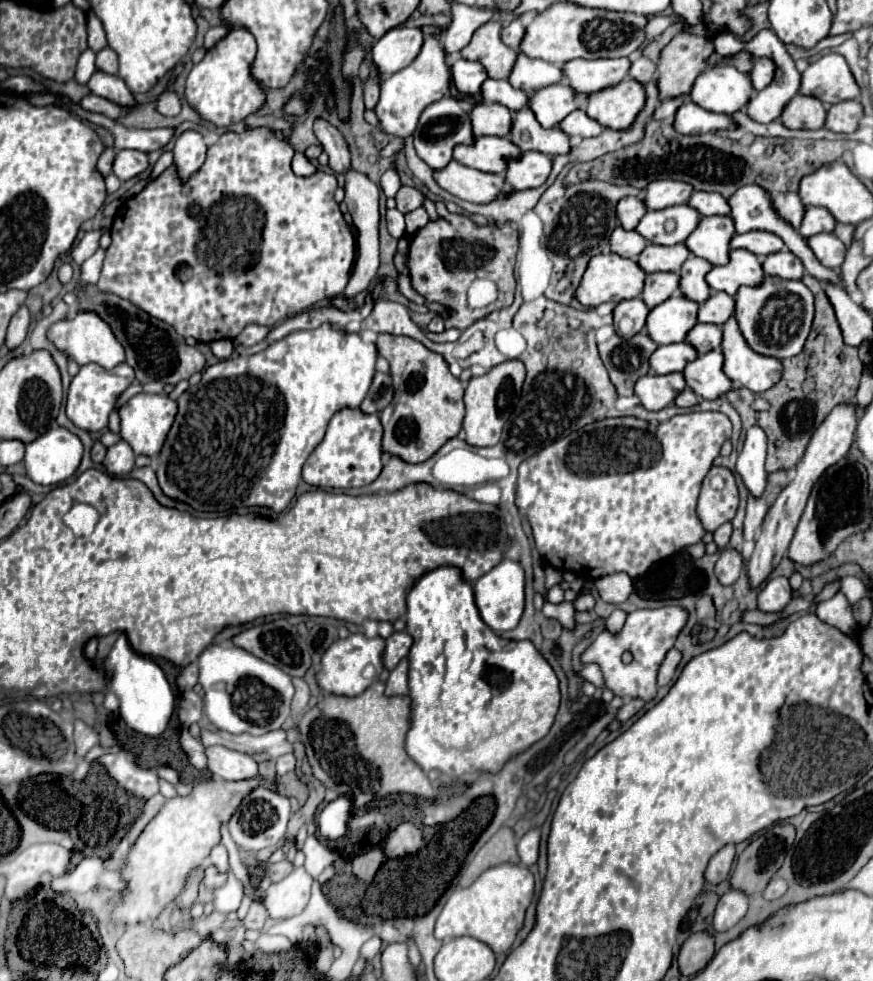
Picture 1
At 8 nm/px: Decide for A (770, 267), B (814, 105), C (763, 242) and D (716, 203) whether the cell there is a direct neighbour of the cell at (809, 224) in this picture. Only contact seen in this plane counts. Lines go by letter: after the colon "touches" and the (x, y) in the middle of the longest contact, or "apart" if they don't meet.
A: apart
B: apart
C: apart
D: apart

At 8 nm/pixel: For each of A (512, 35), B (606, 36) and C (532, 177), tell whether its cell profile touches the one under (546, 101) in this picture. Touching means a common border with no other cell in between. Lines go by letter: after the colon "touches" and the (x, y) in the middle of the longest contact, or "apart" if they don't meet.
A: apart
B: apart
C: apart

